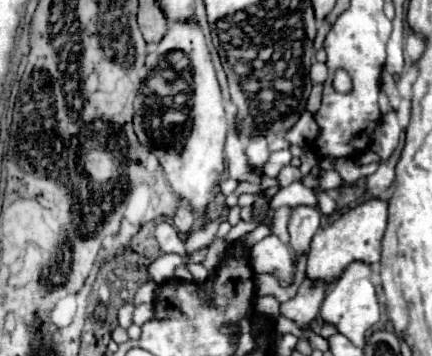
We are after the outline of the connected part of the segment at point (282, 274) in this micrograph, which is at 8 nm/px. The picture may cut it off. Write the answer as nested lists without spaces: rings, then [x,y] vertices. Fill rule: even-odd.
[[[273,233],[253,247],[251,267],[255,273],[273,273],[281,285],[289,285],[293,281],[293,253]]]

